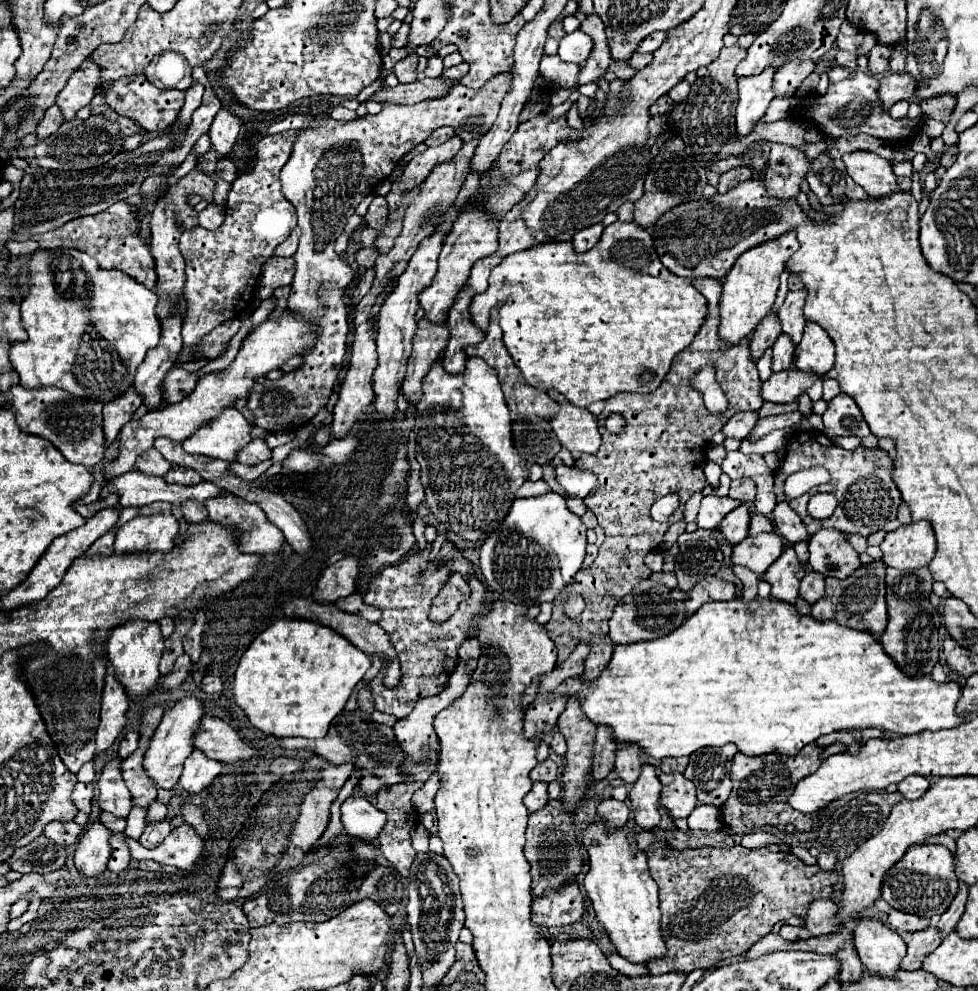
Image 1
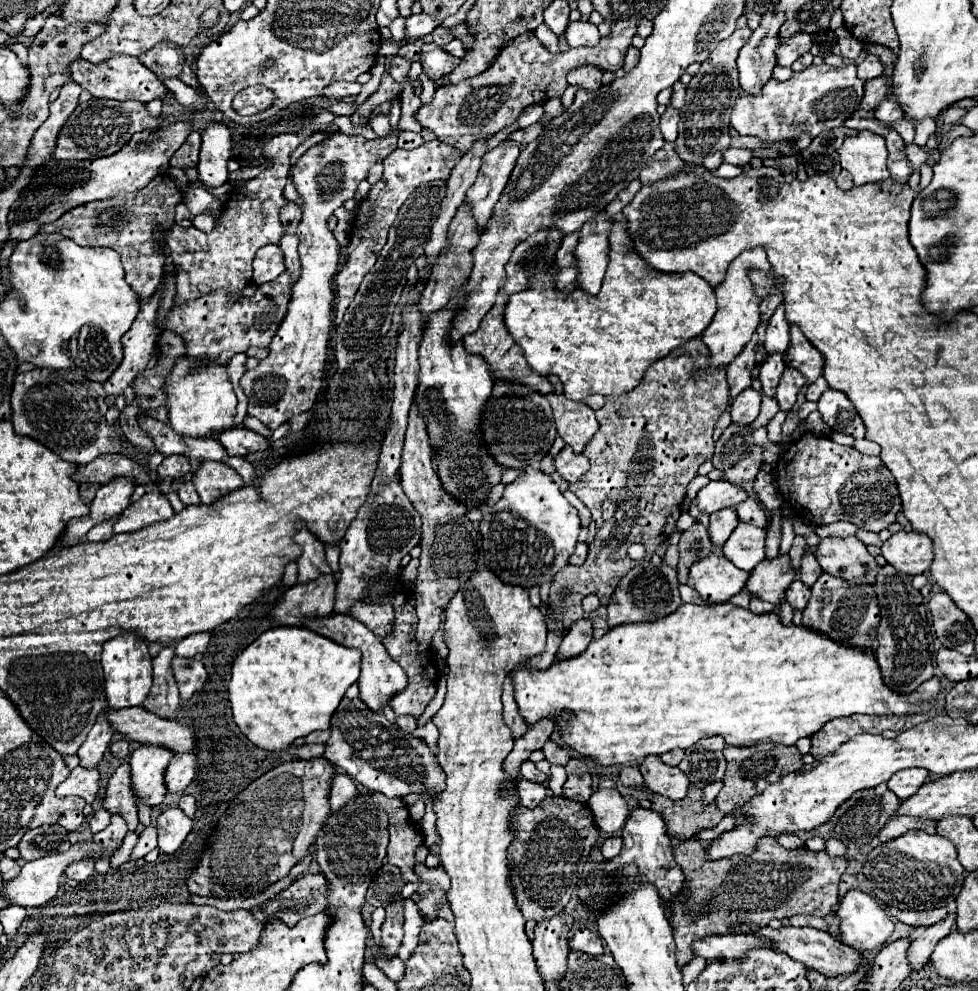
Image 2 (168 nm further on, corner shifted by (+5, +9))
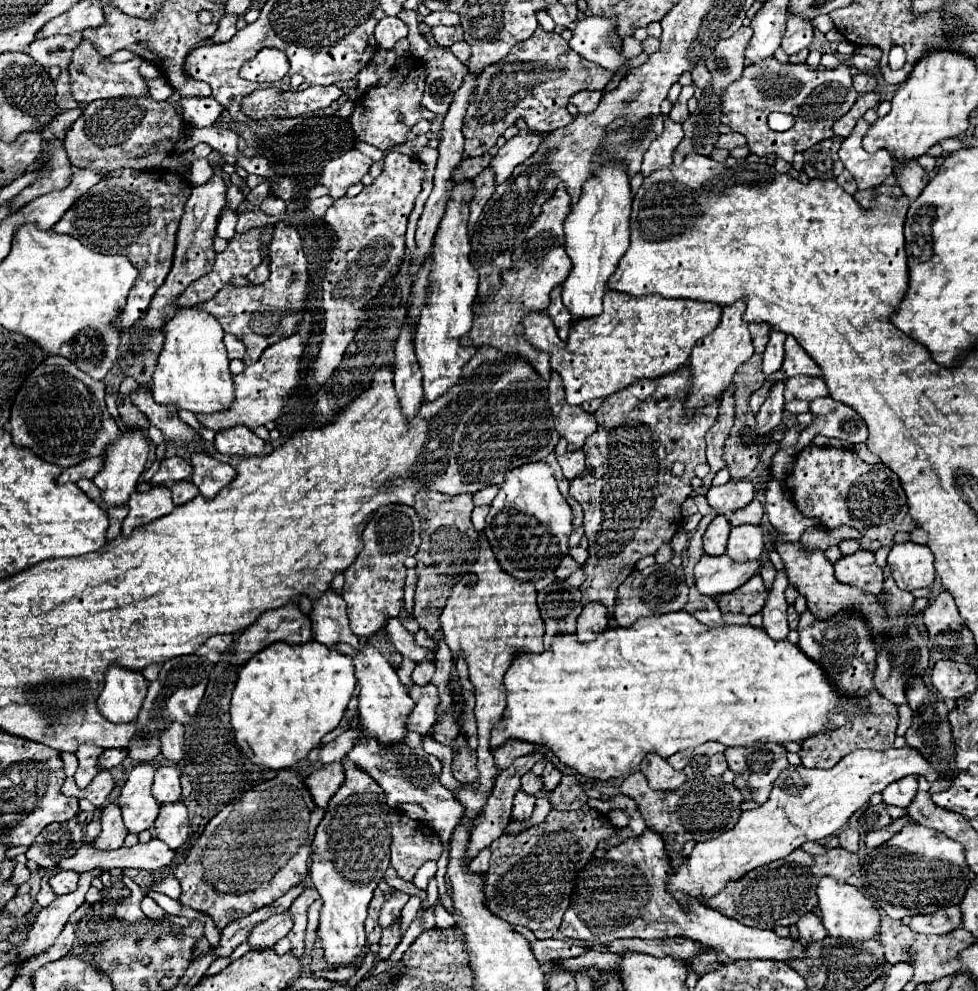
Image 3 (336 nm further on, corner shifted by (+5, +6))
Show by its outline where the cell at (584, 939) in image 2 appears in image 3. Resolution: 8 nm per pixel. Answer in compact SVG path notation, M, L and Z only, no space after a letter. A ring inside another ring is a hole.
M545 939L531 943L531 951L539 963L549 963L553 959L563 959L569 955L579 955L581 951L587 951L585 947L575 945L573 941L557 941L557 939Z

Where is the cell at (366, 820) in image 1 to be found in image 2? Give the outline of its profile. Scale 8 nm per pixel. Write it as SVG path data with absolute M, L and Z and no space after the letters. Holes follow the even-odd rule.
M335 774L333 788L331 788L331 794L329 794L331 812L339 812L343 806L357 800L357 796L359 796L359 790L357 790L355 782L345 774Z

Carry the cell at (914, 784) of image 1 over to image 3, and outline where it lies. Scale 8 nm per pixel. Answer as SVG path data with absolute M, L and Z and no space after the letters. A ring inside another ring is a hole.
M909 775L907 779L899 779L897 783L891 783L881 795L883 795L883 803L887 805L909 807L915 793L917 793L917 777Z

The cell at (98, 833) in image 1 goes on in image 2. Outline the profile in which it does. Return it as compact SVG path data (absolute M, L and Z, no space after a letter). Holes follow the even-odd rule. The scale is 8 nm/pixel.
M87 858L87 860L79 860L79 862L69 864L65 870L65 876L79 880L79 882L85 882L93 872L95 872L95 860Z

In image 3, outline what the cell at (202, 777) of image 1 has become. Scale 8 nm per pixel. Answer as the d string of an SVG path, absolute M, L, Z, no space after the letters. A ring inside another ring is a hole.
M163 765L157 769L153 781L153 797L159 803L175 803L181 799L179 775L181 771L177 765Z

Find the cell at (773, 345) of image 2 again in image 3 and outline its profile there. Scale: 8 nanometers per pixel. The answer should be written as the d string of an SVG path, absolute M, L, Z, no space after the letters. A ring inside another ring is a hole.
M771 331L771 339L769 339L767 349L763 353L763 373L765 375L771 375L771 373L781 369L783 343L785 343L785 335L781 335L779 331Z

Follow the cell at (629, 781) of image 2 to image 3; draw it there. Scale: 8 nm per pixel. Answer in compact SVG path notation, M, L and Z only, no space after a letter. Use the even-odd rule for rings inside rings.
M635 771L623 781L621 793L637 803L647 827L663 837L667 853L679 853L687 841L709 841L723 831L733 829L741 815L739 805L743 803L741 791L733 783L723 783L721 777L697 777L695 781L685 781L673 791L655 791L647 785L645 775L641 771Z

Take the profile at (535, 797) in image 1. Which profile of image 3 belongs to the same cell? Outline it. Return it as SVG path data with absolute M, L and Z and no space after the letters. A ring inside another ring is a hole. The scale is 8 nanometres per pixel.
M519 791L515 795L515 801L513 801L513 819L529 819L531 813L533 813L533 807L535 807L535 797L533 795L525 795L523 791Z

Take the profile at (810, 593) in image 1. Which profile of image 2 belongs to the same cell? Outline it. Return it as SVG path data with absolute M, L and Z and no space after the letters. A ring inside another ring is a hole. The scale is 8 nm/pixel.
M799 578L789 586L789 592L785 594L785 600L793 606L793 608L799 608L803 610L807 606L807 600L811 596L811 588L807 584L803 584Z

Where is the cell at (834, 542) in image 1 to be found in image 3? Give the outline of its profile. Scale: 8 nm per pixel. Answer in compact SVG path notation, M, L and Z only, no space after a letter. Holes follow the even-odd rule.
M863 549L835 563L835 579L873 595L879 595L883 589L883 569L877 567L875 555Z

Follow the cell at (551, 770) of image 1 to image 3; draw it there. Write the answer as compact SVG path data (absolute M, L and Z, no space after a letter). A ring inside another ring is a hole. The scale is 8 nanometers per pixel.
M531 771L523 775L523 779L521 779L521 791L529 793L529 795L535 795L535 793L539 793L541 789L543 789L541 777L537 777L537 775L531 773Z

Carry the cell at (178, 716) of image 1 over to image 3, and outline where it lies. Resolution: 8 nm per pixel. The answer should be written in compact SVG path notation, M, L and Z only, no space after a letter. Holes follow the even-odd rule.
M147 763L137 765L129 773L129 779L121 789L119 807L123 813L123 823L129 829L129 833L141 833L145 829L151 829L159 815L159 803L151 795L153 775L155 775L153 765Z

